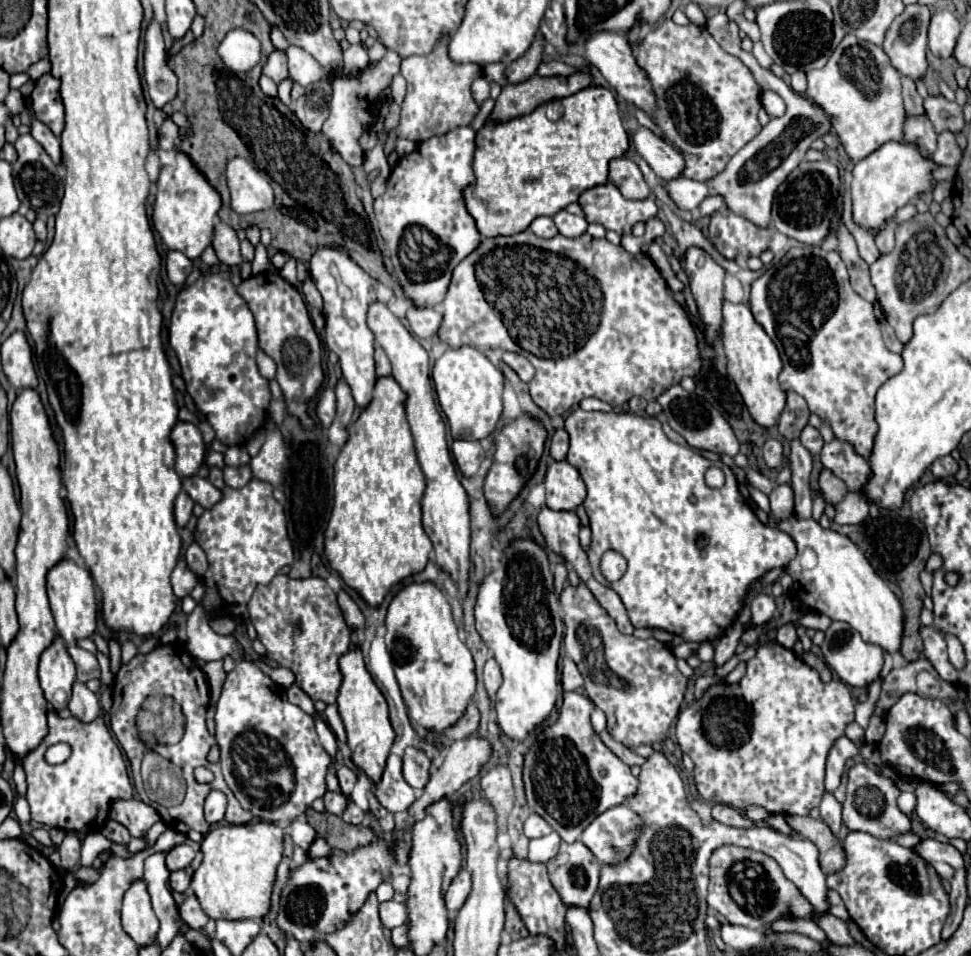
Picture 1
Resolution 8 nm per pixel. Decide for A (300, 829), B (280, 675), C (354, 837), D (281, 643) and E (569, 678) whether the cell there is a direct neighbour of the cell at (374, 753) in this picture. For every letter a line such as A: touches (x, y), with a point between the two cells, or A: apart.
A: apart
B: apart
C: apart
D: touches (340, 673)
E: apart

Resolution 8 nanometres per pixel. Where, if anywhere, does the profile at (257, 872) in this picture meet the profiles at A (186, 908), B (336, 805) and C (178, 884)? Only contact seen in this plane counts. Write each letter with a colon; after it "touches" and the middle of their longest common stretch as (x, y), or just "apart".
A: touches (200, 905)
B: apart
C: touches (190, 881)

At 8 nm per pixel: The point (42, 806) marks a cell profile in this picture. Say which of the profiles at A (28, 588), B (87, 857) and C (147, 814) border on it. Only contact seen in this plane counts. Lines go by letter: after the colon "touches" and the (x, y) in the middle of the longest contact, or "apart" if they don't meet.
A: touches (43, 737)
B: touches (91, 833)
C: touches (116, 800)

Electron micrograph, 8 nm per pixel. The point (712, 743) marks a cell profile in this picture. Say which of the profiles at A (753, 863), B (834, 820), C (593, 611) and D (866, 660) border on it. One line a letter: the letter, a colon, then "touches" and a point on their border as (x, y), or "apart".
A: apart
B: touches (821, 798)
C: touches (675, 720)
D: touches (842, 681)

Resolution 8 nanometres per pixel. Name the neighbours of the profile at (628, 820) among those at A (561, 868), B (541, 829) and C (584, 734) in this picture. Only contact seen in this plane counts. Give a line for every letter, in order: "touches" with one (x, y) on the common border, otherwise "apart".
A: touches (590, 851)
B: apart
C: touches (599, 815)

